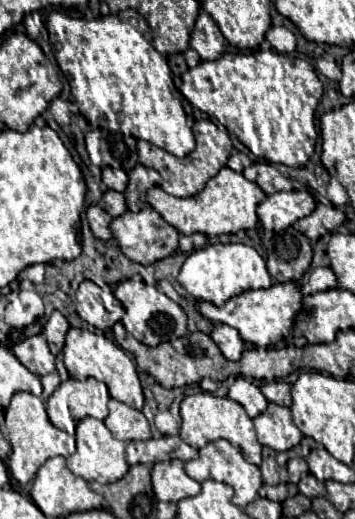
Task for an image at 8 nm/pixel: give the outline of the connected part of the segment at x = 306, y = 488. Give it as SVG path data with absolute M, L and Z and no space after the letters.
M309 474L309 476L301 478L297 486L299 486L299 492L301 492L303 496L307 496L307 498L325 496L325 486L323 486L323 484L313 476L313 474Z

